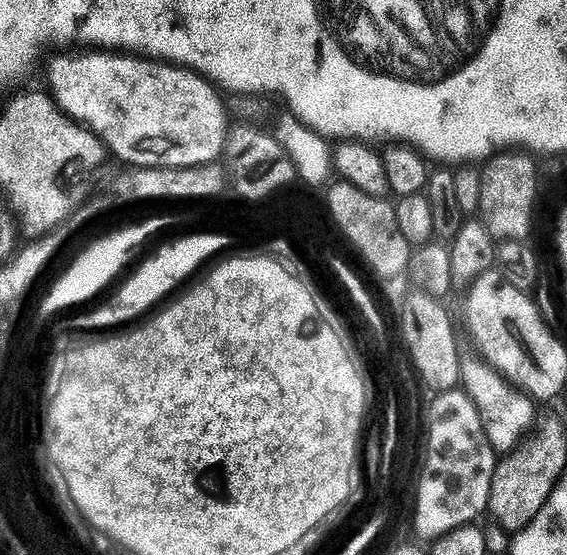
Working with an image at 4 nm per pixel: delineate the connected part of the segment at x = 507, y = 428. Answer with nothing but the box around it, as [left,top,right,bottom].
[459,356,537,455]

